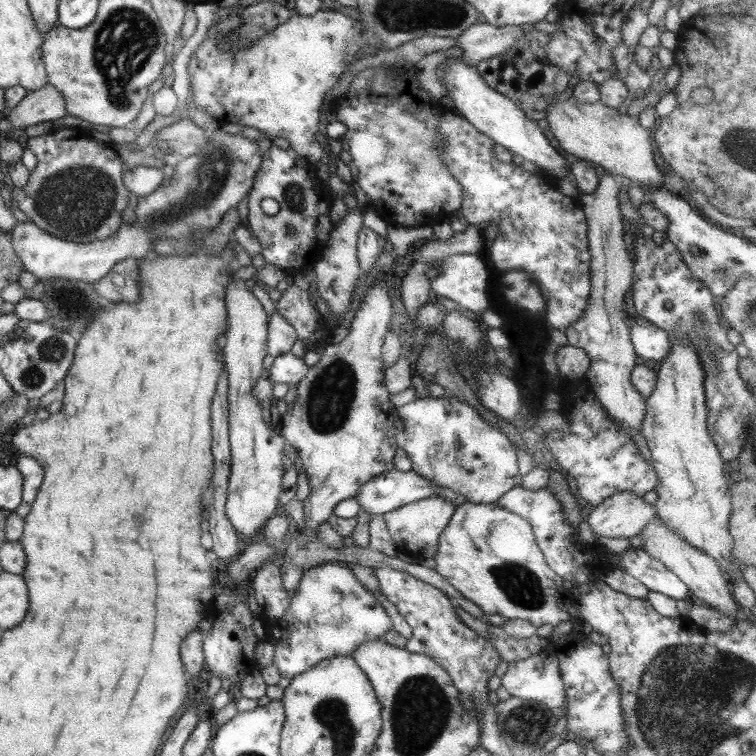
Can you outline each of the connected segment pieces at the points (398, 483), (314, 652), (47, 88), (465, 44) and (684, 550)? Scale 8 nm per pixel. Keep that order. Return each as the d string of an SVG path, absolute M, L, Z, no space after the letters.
M392 469L371 478L357 491L355 500L361 511L384 515L405 504L439 496L439 486L417 476L415 472Z
M322 563L302 572L295 595L280 619L269 619L267 639L274 648L272 662L283 678L290 678L333 656L350 656L364 642L391 630L385 608L369 594L347 566Z
M49 83L34 91L27 91L25 96L5 114L11 132L16 136L18 130L23 132L27 127L59 120L66 116L64 98L60 92Z
M484 21L471 25L458 37L454 38L455 48L463 50L459 56L461 63L474 67L485 58L499 55L499 52L511 48L521 38L520 27L493 27Z
M654 518L649 525L641 529L639 539L641 540L640 549L643 549L649 556L659 560L664 564L667 570L671 571L688 588L690 599L698 603L705 603L711 609L717 610L717 613L736 620L737 606L730 593L731 589L726 577L717 568L715 561L706 554L687 545L683 539L679 539L671 529L661 525L660 521Z

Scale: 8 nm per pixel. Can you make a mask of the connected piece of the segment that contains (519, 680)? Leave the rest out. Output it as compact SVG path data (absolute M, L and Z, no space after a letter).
M537 653L508 663L500 680L511 697L542 702L556 713L563 709L565 693L554 656Z

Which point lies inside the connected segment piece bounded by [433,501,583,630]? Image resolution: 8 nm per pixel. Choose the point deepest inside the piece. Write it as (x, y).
(489, 555)

